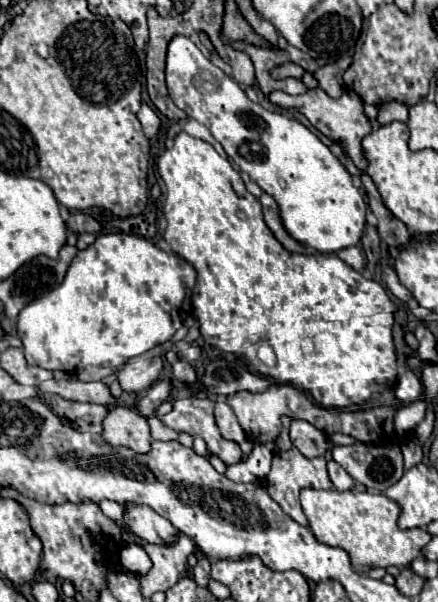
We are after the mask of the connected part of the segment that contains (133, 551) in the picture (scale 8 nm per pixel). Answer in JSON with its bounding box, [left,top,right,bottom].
[118,542,152,574]

